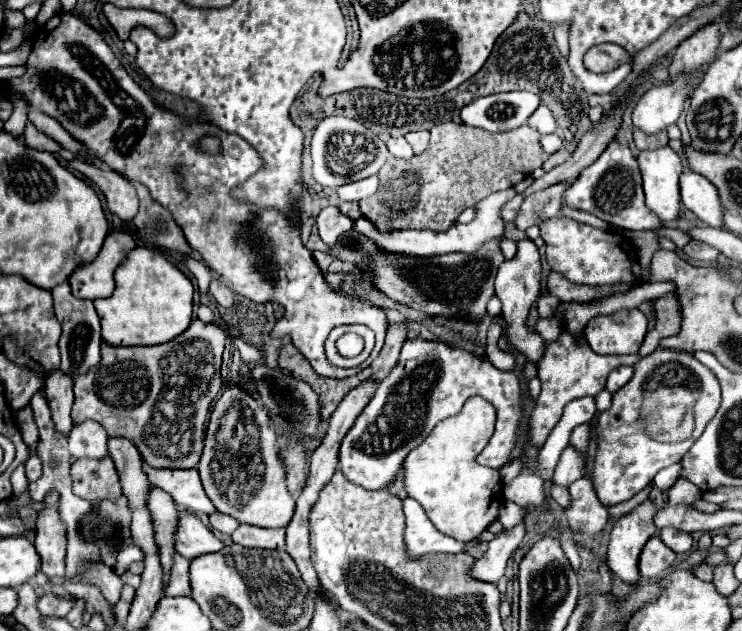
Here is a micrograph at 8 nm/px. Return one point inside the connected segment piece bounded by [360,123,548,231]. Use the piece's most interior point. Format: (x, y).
(461, 166)

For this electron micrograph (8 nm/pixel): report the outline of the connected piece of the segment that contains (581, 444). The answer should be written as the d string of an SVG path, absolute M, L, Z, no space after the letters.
M578 425L574 431L572 431L572 437L570 437L570 445L574 445L578 451L586 451L588 447L588 425Z

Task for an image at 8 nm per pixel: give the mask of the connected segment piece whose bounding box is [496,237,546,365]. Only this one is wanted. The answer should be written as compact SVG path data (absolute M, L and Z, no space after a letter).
M528 237L518 241L516 257L510 261L504 261L500 265L500 271L496 277L496 295L502 301L502 315L508 323L510 341L516 345L518 351L522 351L528 357L530 363L536 365L540 361L540 357L544 355L546 343L542 341L542 337L538 333L530 333L526 327L528 311L530 311L532 303L540 297L540 253L538 253L538 247Z

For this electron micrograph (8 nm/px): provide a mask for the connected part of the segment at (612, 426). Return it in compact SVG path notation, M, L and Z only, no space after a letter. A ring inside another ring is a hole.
M658 347L652 355L642 357L634 365L634 375L632 379L612 395L612 405L610 409L598 413L594 433L596 433L596 457L592 465L592 483L598 499L602 501L604 507L612 507L620 501L630 499L634 493L638 493L646 483L654 479L654 475L662 469L668 467L692 447L694 439L700 437L708 421L716 415L716 409L720 405L720 385L716 377L712 377L712 371L700 361L696 361L690 353L678 353L672 349ZM654 391L670 391L670 411L672 419L688 419L694 421L692 435L684 441L676 443L662 443L652 439L640 425L640 421L646 419L642 413L644 409L644 397Z

